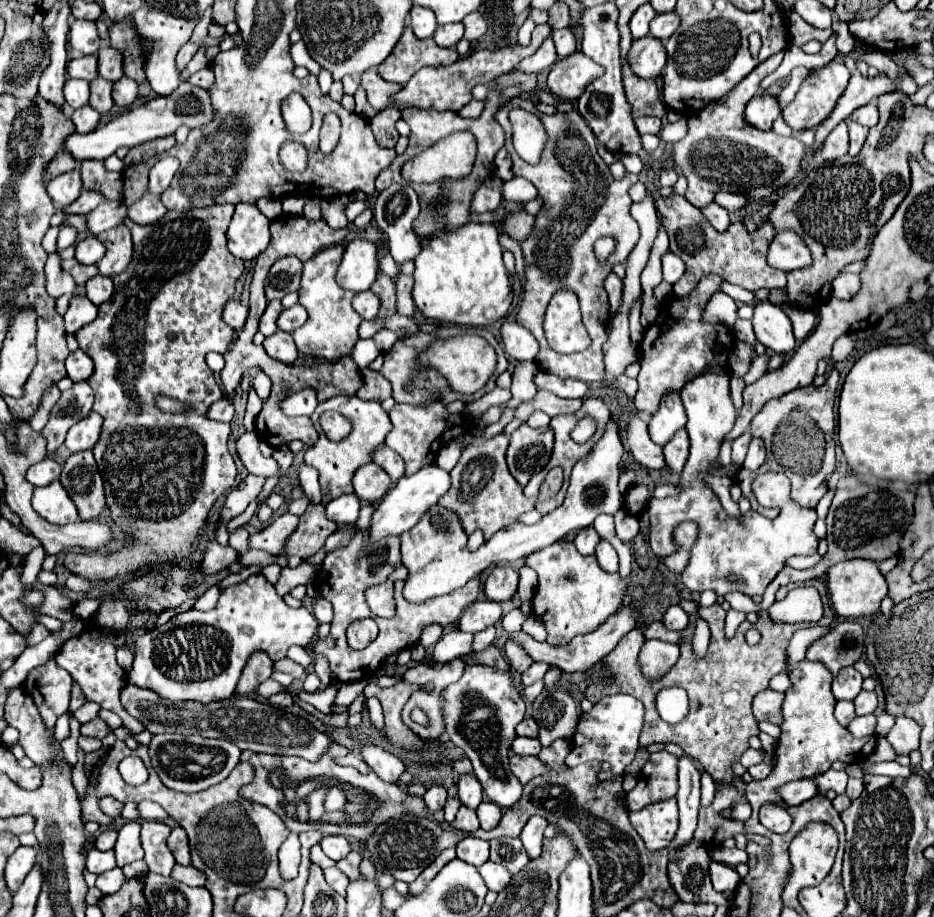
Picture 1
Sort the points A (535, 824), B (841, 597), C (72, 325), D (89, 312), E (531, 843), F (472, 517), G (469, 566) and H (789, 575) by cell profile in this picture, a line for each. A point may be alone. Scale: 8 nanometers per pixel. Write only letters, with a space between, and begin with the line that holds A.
A E
B
C D
F
G
H

